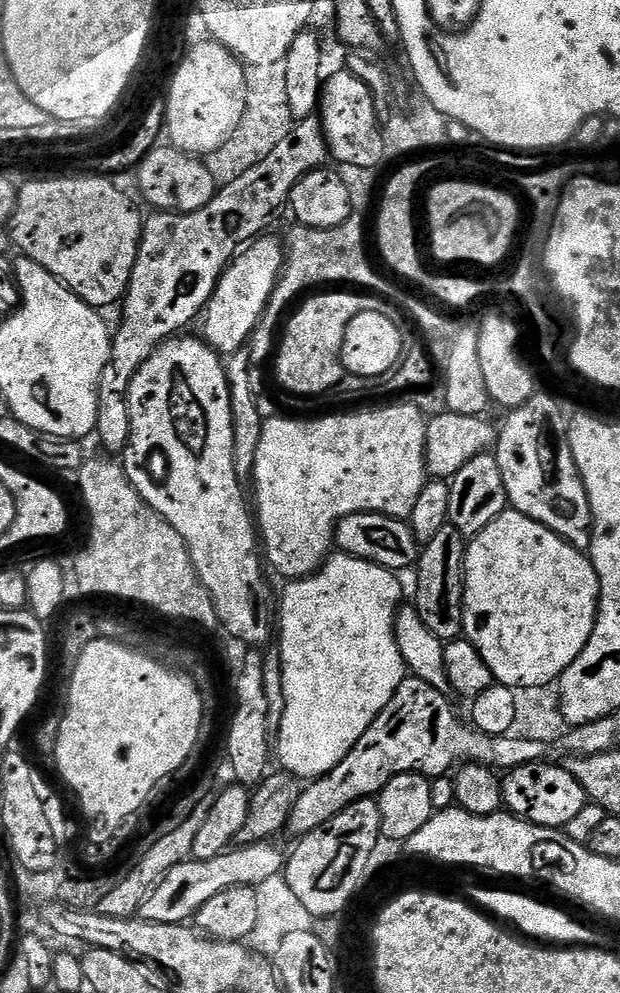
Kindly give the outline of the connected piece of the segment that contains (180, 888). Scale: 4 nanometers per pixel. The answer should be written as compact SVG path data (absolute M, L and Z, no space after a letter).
M275 843L245 844L233 847L227 852L218 854L218 858L205 860L183 860L174 870L170 870L164 879L156 883L152 893L142 902L138 916L139 919L155 924L184 924L195 917L196 911L214 894L222 894L222 890L231 888L256 888L267 880L281 875L286 863L285 853L275 848Z

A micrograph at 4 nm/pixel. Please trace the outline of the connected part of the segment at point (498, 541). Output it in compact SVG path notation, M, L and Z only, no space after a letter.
M505 510L486 530L482 530L478 535L471 537L467 541L464 550L464 631L463 635L482 654L482 662L490 666L490 674L497 684L505 684L507 688L513 690L525 688L526 686L546 686L555 685L561 674L565 672L582 654L586 642L590 642L590 634L594 630L596 621L596 608L600 604L600 583L598 574L594 570L591 559L581 549L570 546L558 534L554 534L546 526L534 522L526 514L515 510Z

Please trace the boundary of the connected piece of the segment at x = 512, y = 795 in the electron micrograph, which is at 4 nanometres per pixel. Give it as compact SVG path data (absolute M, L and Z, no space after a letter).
M556 762L527 764L507 773L502 780L503 807L511 815L529 820L531 824L562 830L590 801L584 787L569 774L567 767L560 765L559 768L552 763Z

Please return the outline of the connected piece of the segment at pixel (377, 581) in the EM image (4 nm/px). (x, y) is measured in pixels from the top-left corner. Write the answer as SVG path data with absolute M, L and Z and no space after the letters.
M332 554L312 575L291 581L287 585L288 589L281 594L280 616L278 612L278 636L280 632L278 651L282 666L282 690L286 694L286 710L282 714L282 726L274 740L274 752L275 755L276 752L280 755L279 767L289 776L295 776L304 782L311 782L324 776L330 770L334 770L334 766L338 766L338 762L342 762L342 758L346 758L346 754L350 754L350 750L354 750L358 738L362 738L362 734L366 734L366 730L370 730L370 722L374 722L374 718L378 718L378 714L382 714L382 710L386 710L386 706L394 698L398 686L406 679L404 659L398 650L398 642L392 636L392 622L402 604L400 580L396 576L399 575L393 569L383 568L374 562L366 562L362 558L343 554Z

